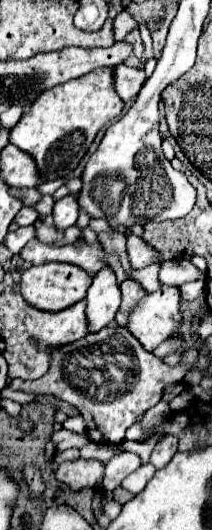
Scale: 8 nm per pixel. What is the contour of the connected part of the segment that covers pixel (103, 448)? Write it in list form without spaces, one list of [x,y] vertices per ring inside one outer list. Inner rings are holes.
[[[91,441],[81,449],[80,456],[85,459],[97,459],[103,463],[107,463],[114,455],[120,453],[121,451],[116,451],[108,445]]]

